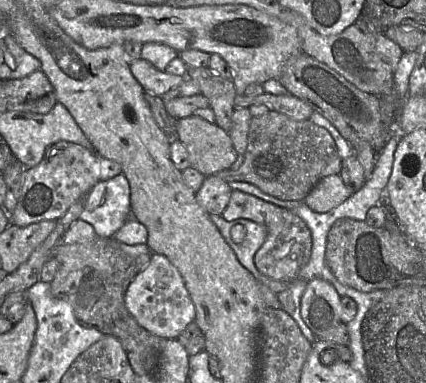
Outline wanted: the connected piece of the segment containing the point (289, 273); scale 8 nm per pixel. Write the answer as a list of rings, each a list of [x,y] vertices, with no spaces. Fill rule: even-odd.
[[[232,190],[229,203],[221,216],[226,221],[242,218],[265,226],[267,236],[254,255],[254,264],[266,277],[276,281],[286,281],[294,278],[307,265],[312,251],[311,231],[292,210],[275,206],[241,191]]]

